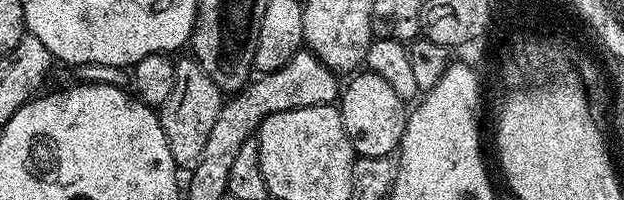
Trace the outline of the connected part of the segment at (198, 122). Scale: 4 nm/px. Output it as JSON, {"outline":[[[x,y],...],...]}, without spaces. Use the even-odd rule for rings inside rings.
{"outline":[[[194,56],[178,59],[173,72],[173,92],[169,92],[169,100],[158,107],[159,123],[165,132],[165,140],[169,140],[169,152],[173,152],[173,160],[180,171],[190,172],[197,168],[201,161],[201,152],[209,140],[209,131],[221,112],[225,101],[222,90],[209,80],[205,68]]]}

